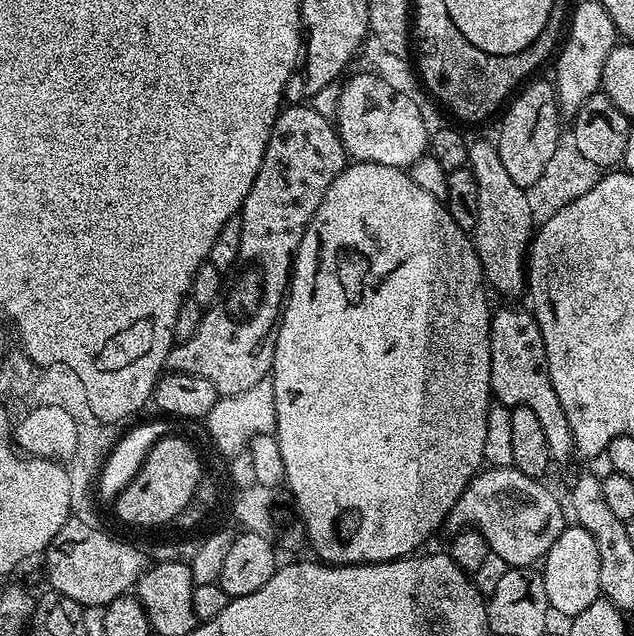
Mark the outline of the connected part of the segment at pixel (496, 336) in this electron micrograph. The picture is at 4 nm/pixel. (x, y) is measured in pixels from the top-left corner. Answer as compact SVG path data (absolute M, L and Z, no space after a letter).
M503 307L491 316L491 393L502 406L528 407L537 413L541 429L545 429L545 441L556 464L572 458L575 450L573 433L565 409L557 401L553 381L549 381L549 361L545 357L545 341L530 310L519 307Z

